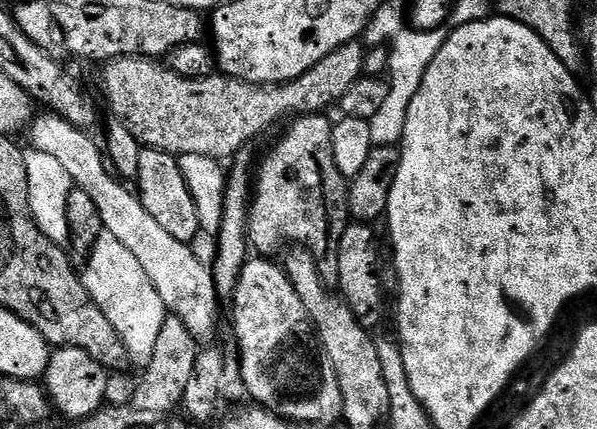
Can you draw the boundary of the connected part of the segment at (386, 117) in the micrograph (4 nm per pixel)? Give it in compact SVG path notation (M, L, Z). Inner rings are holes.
M407 26L404 32L396 34L389 40L391 50L389 69L389 95L377 114L373 114L371 133L375 146L398 145L405 134L405 118L409 118L409 102L413 102L417 90L421 90L421 78L425 78L425 70L429 70L429 62L437 58L437 50L447 41L447 32L442 27L418 31Z

